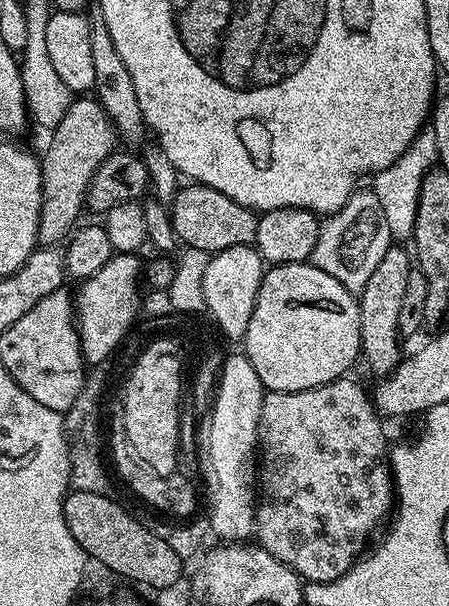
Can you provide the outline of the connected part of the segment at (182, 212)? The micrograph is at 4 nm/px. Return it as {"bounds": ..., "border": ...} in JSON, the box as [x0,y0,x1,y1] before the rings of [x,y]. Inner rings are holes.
{"bounds":[167,183,258,255],"border":[[[200,183],[182,184],[167,214],[182,246],[198,248],[210,255],[236,245],[252,246],[255,242],[258,214],[235,203],[235,199],[223,195],[223,191],[215,191]]]}

